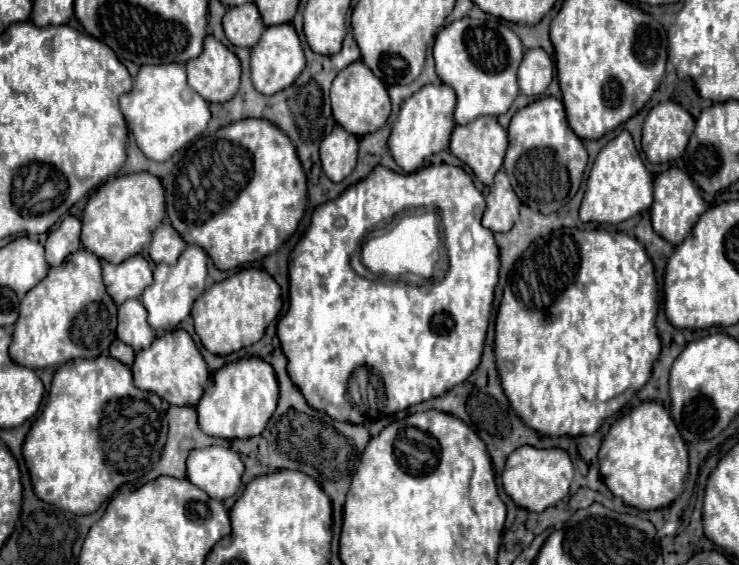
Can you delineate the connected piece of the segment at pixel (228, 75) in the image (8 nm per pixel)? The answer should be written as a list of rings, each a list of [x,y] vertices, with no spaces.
[[[207,36],[203,52],[185,64],[187,84],[205,102],[227,102],[239,90],[241,64],[219,40]]]

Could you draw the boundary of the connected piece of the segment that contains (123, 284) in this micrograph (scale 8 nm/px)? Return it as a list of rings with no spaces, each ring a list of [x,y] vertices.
[[[131,256],[121,264],[103,262],[103,282],[109,296],[119,306],[129,298],[139,298],[153,282],[153,272],[143,256]]]

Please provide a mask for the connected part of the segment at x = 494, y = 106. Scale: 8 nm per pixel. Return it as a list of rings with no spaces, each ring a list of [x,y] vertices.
[[[465,16],[437,32],[433,42],[435,72],[443,84],[451,86],[457,94],[453,112],[455,124],[469,124],[479,116],[505,114],[519,94],[515,74],[521,58],[521,40],[501,20],[473,20]]]

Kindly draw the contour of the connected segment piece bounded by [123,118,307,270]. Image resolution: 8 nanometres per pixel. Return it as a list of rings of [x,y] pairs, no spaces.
[[[247,118],[219,128],[211,136],[201,136],[181,152],[177,152],[171,162],[153,162],[139,154],[135,142],[127,144],[127,162],[123,174],[135,174],[147,170],[159,176],[167,198],[167,216],[173,228],[187,244],[201,246],[219,270],[231,270],[245,262],[257,262],[273,252],[297,230],[299,220],[305,212],[307,202],[307,182],[301,162],[291,140],[269,120]]]

